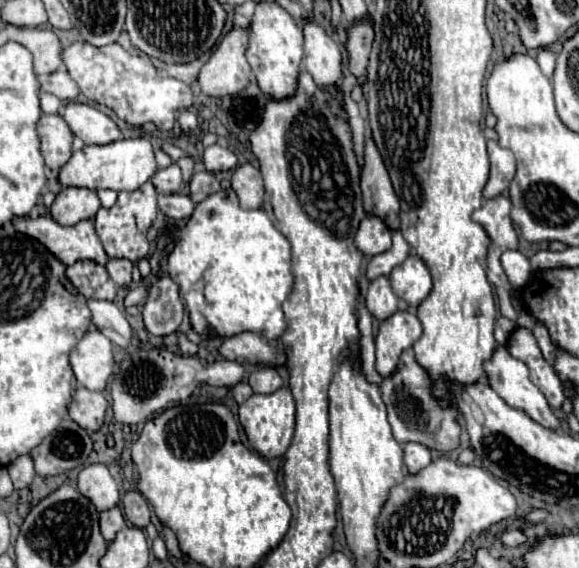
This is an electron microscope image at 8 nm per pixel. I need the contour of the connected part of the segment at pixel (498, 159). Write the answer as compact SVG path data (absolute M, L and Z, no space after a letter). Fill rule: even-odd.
M495 140L487 142L487 152L491 160L491 176L483 190L485 198L495 198L505 192L515 176L515 156L511 150L501 148Z

